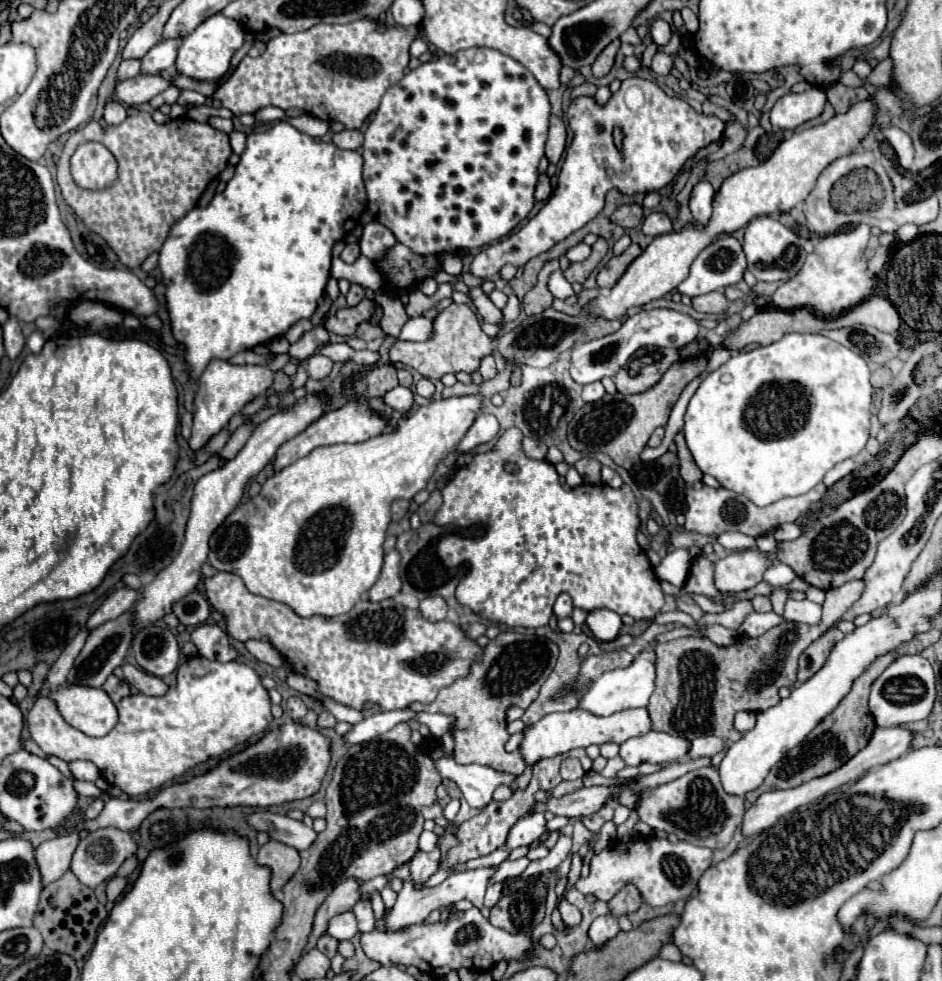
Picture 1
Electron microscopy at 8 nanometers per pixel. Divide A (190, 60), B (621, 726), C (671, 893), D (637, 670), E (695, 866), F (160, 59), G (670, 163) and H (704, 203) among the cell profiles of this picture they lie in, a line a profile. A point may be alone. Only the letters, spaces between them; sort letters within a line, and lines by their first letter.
A
B
C E
D
F
G
H

